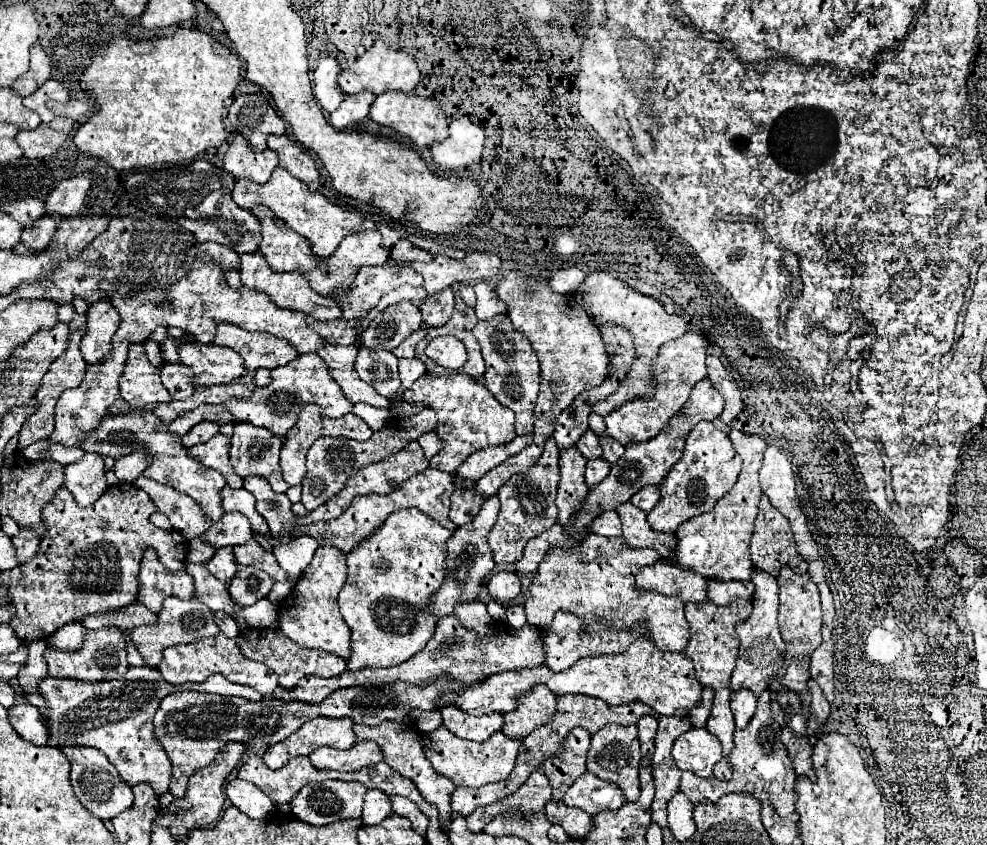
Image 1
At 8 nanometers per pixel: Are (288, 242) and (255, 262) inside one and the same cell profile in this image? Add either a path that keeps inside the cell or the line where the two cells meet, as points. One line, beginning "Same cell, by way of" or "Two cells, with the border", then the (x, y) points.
Two cells, with the border (258, 249), (265, 255), (267, 262), (270, 263), (271, 268), (275, 272), (301, 271), (304, 275), (307, 275), (313, 290), (325, 296), (333, 297)

